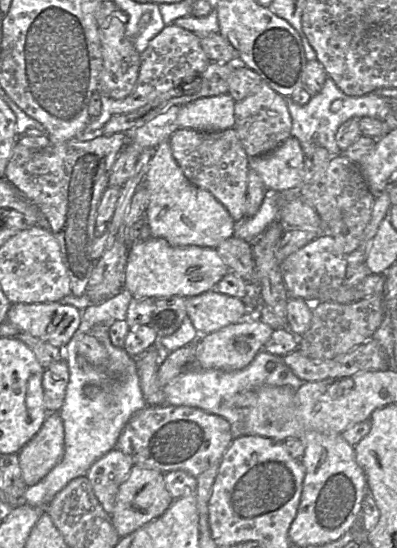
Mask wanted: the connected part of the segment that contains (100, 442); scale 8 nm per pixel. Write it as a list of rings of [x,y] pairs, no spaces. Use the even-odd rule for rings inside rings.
[[[96,325],[89,333],[93,335],[107,350],[108,362],[104,367],[82,369],[77,363],[77,343],[80,337],[74,334],[69,343],[63,348],[63,358],[66,360],[69,369],[69,382],[66,388],[63,405],[58,412],[64,428],[64,457],[39,483],[27,487],[22,501],[33,507],[46,507],[53,497],[63,489],[71,480],[80,476],[86,476],[91,465],[109,451],[116,448],[118,438],[125,425],[133,414],[147,406],[144,399],[140,380],[137,373],[137,358],[131,357],[123,348],[113,346],[109,338],[109,325]],[[88,385],[99,388],[95,397],[87,397],[84,389]]]

